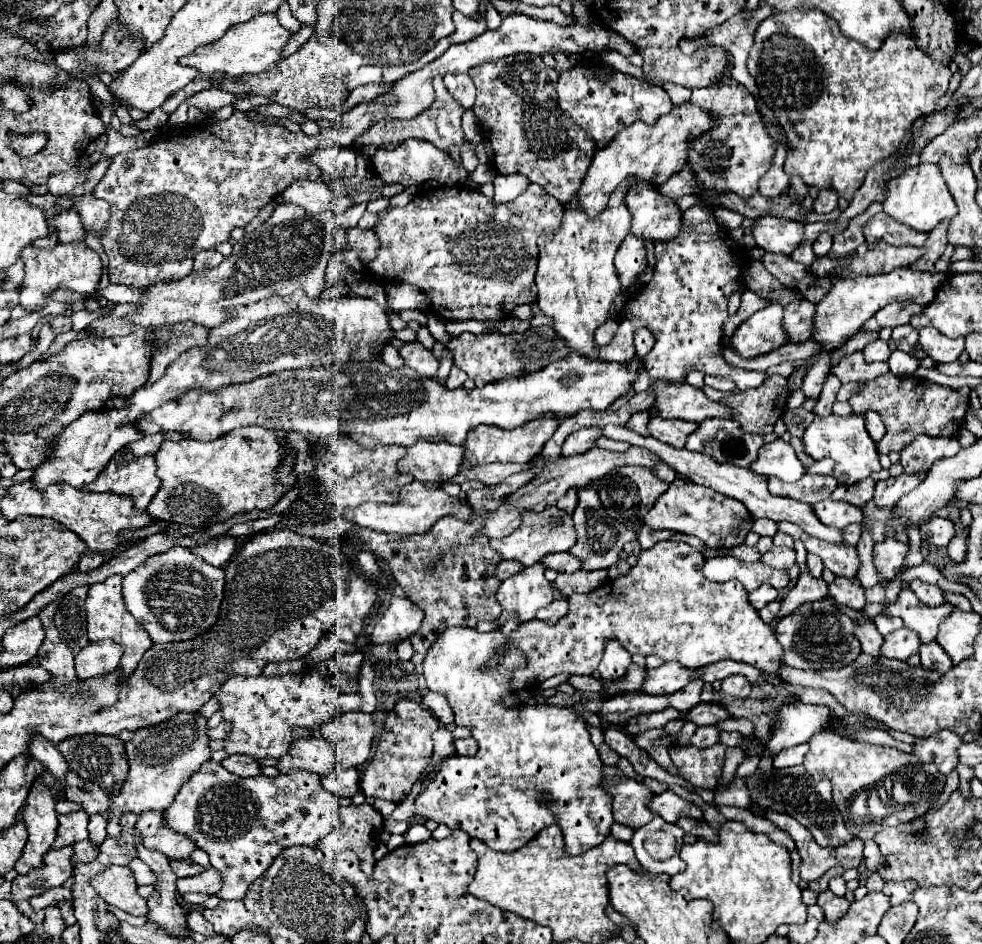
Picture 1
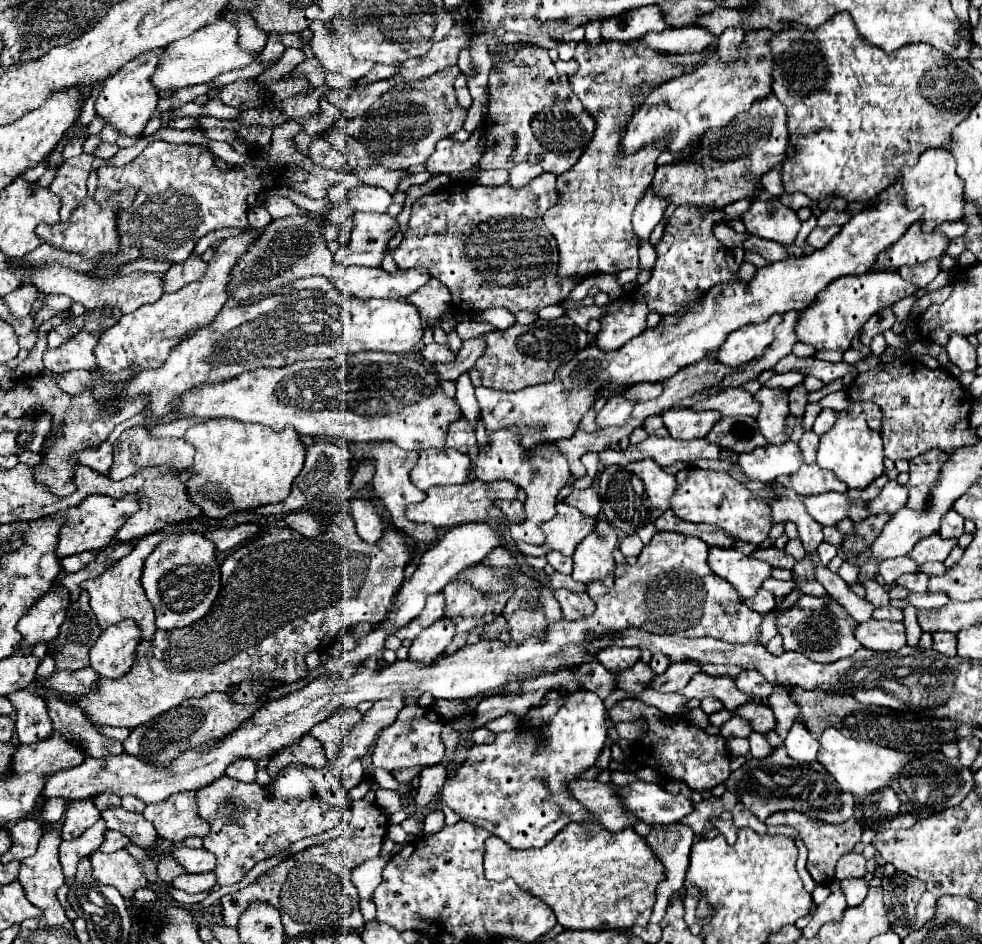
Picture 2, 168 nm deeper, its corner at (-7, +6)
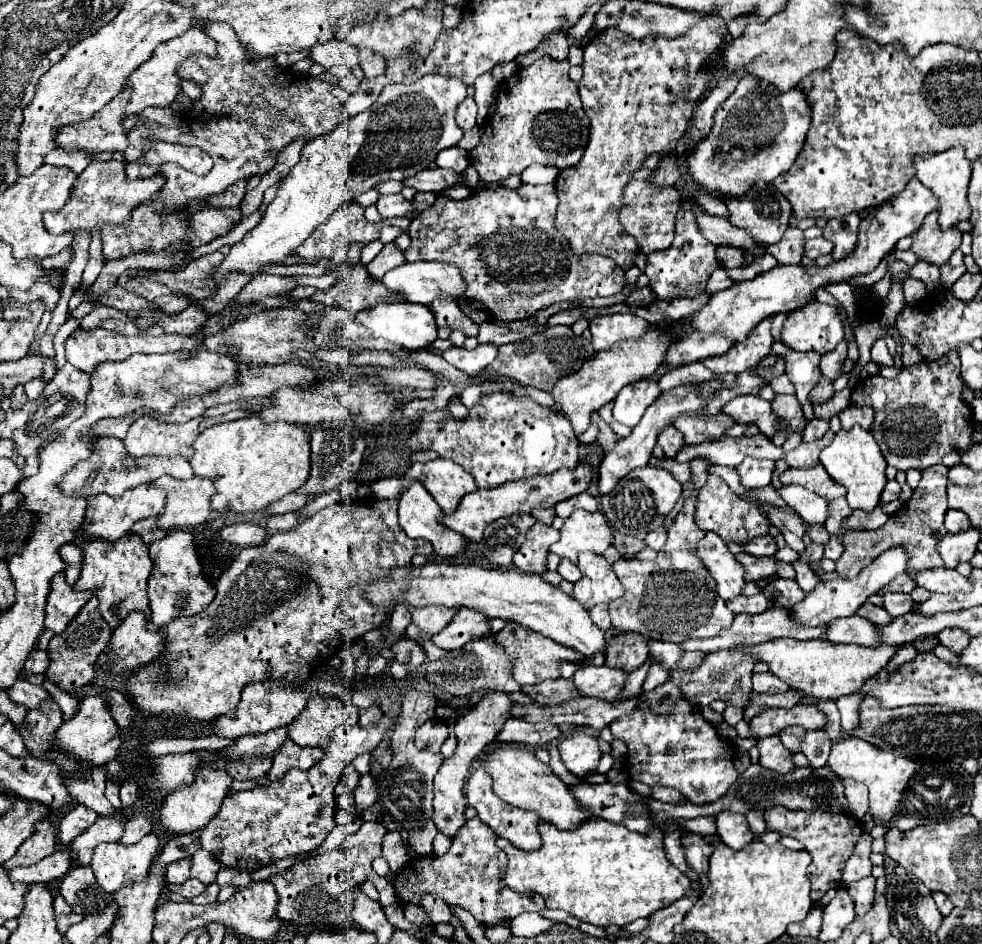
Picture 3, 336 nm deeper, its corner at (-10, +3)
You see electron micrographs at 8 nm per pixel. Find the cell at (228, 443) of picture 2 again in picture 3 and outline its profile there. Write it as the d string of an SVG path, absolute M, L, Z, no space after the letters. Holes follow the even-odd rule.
M251 416L251 418L217 424L201 432L195 442L195 456L191 458L191 466L195 474L214 479L217 493L211 500L213 509L229 507L235 508L235 512L253 512L253 510L267 508L269 504L281 500L289 492L295 492L299 486L307 482L311 472L309 452L311 448L309 448L307 432L303 430L303 426L297 426L297 424L293 426L287 422L265 422L257 416Z

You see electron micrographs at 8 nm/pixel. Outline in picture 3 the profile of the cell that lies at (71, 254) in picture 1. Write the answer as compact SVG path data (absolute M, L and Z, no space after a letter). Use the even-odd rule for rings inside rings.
M117 160L109 162L91 162L79 176L71 190L71 198L67 204L57 212L45 212L43 224L51 234L63 234L63 232L75 232L77 228L93 230L95 226L103 228L105 224L129 224L129 214L137 204L143 204L145 200L151 200L165 184L163 174L155 174L149 178L137 178L127 182L125 176L125 164Z

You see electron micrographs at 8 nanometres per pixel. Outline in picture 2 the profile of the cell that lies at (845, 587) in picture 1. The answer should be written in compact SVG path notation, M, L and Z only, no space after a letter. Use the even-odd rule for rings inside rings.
M864 581L864 589L866 589L866 599L870 601L870 603L874 603L876 607L882 607L882 605L888 605L888 601L890 601L890 597L888 597L888 593L882 589L882 585L880 583L876 583L876 581Z

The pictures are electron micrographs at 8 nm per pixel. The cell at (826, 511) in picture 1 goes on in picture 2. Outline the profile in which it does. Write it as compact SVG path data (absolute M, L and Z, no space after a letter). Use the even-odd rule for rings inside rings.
M822 493L814 497L806 497L804 505L806 511L812 515L814 521L820 525L836 525L838 521L848 517L850 503L846 493Z

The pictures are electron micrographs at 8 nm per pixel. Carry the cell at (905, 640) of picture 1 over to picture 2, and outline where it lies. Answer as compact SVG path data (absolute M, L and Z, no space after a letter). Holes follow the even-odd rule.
M870 619L866 623L860 623L854 633L858 635L862 647L872 651L898 651L906 645L904 623Z

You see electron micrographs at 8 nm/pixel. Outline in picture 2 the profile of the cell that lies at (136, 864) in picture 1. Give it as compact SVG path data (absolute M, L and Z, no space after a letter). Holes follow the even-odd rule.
M166 855L158 861L158 877L164 881L164 883L172 883L174 877L178 877L180 873L184 873L184 869L174 861L172 855Z

